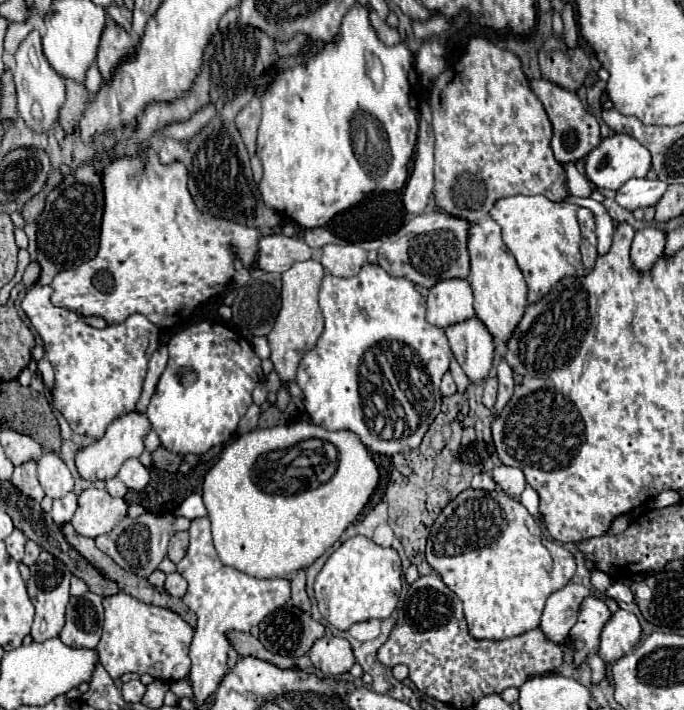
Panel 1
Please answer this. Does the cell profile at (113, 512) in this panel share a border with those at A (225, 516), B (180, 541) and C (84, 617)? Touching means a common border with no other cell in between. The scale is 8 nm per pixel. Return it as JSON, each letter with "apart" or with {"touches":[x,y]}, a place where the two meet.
{"A":"apart","B":"apart","C":"apart"}

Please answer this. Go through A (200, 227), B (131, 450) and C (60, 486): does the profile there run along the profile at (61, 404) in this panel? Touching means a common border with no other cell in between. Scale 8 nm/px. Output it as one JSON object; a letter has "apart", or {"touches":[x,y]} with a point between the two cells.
{"A":{"touches":[142,315]},"B":{"touches":[113,421]},"C":"apart"}

